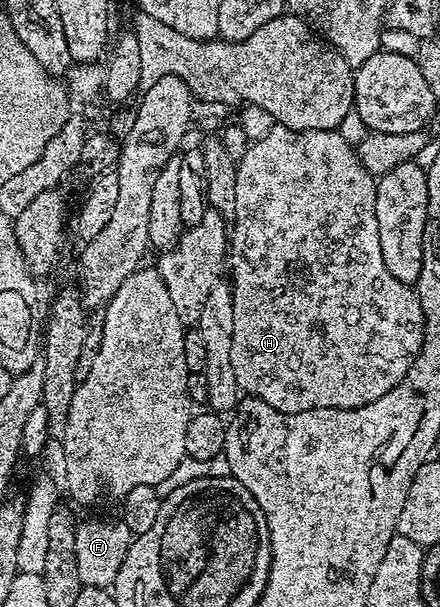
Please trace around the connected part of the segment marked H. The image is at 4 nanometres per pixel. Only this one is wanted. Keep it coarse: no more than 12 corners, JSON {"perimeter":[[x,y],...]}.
{"perimeter":[[339,130],[237,162],[228,370],[285,415],[424,341]]}

